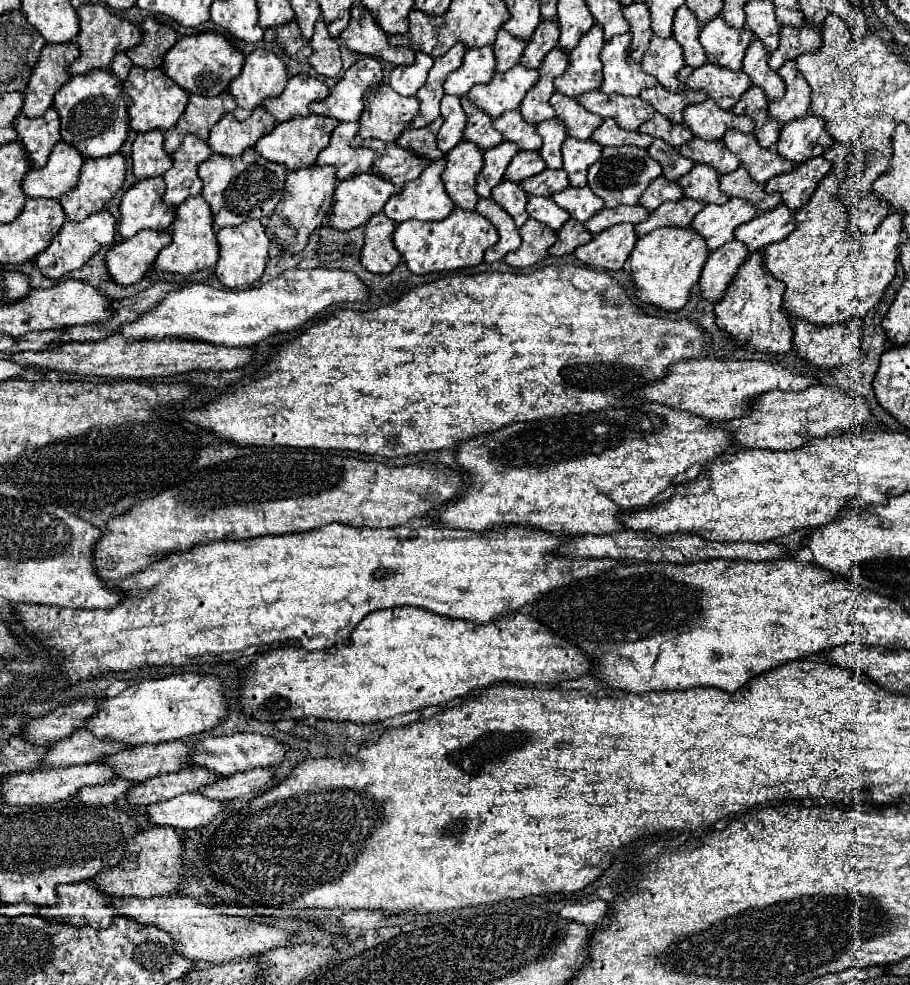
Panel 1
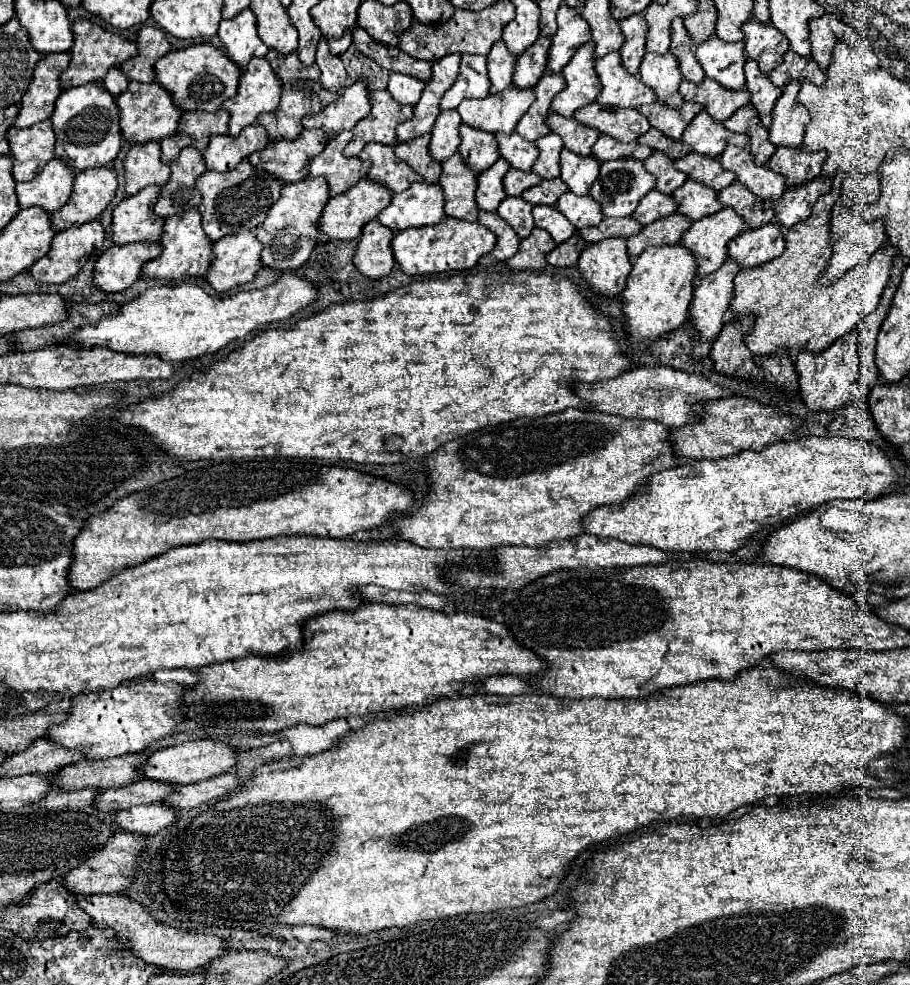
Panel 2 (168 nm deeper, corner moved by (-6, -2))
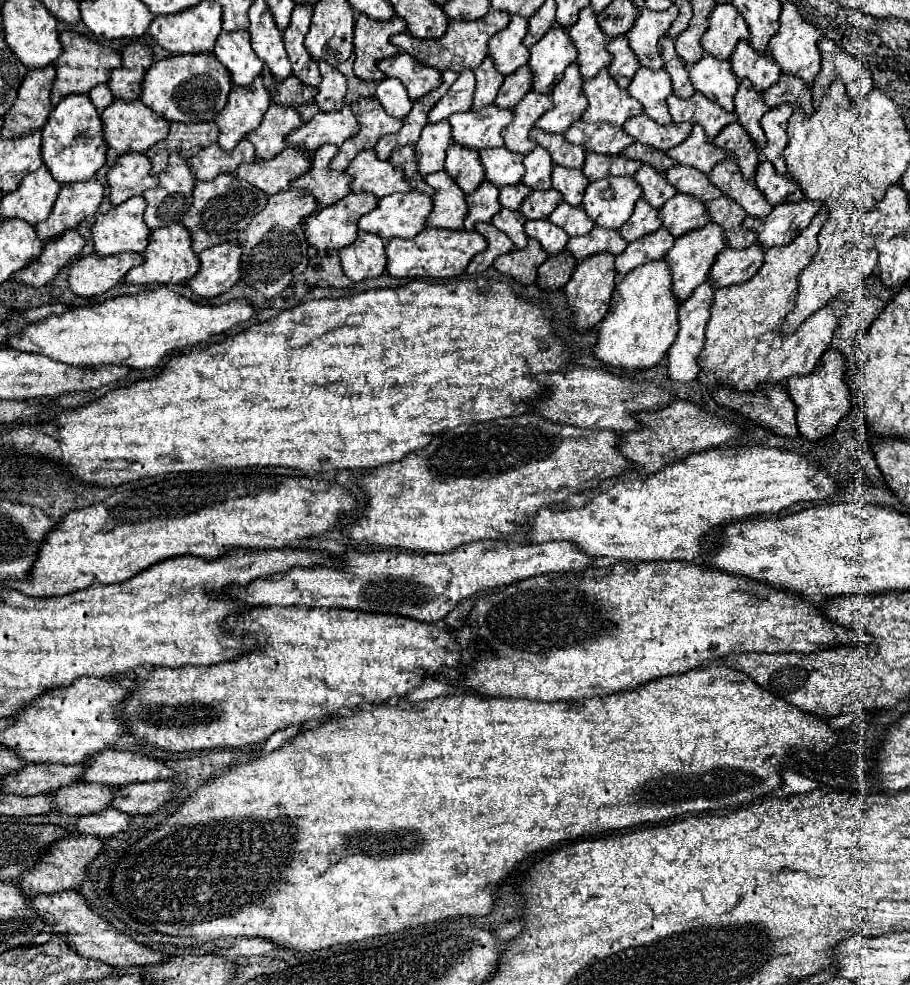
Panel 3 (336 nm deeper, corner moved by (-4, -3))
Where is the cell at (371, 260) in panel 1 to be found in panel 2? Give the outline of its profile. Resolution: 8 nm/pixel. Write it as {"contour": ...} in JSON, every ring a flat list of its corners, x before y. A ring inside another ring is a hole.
{"contour":[[376,219,364,227,364,235,354,251,356,269,370,279,386,277,392,271,394,255,392,255,392,231,380,225]]}

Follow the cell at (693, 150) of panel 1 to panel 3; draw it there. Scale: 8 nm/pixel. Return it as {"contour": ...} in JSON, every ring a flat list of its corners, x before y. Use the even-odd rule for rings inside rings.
{"contour":[[672,166,668,172,668,182,672,182,672,186,676,186,678,192,684,194,692,194,696,198,700,198,702,202,714,200,718,196,722,196,722,190,716,190,716,186,708,180,708,176,700,170,694,170,692,166]]}

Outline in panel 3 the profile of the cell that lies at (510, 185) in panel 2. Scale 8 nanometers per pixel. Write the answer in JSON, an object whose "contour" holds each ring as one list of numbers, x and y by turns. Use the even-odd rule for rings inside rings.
{"contour":[[514,184,514,186,502,186,500,188,500,204,504,208,510,208,510,210,518,210,522,200,532,192,530,186,522,186,520,184]]}

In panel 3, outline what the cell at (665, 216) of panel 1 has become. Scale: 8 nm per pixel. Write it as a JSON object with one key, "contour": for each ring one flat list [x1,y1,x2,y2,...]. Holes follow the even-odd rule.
{"contour":[[658,228,638,242,630,242,628,248,616,258,618,274,628,274,636,266,652,260,662,260,664,254,674,246,674,236,666,228]]}

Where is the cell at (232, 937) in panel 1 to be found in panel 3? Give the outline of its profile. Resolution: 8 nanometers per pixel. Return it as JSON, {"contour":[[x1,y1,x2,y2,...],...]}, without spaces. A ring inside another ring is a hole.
{"contour":[[66,890,66,892,56,892,56,894,38,894,32,898,30,902,32,910,36,910,44,920,44,932,42,936,34,938,34,944,44,944,50,940,52,934,66,934,68,936,68,944,82,954,84,958,92,958,92,960,100,960,108,966,114,968,138,968,138,966,156,966,162,960,168,960,170,956,164,952,154,952,150,946,138,944,134,942,132,936,118,932,108,920,104,920,86,900,84,894,76,892,76,890]]}

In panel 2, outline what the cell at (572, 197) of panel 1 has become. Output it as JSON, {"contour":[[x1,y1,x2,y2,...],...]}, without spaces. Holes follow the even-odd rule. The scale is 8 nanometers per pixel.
{"contour":[[564,193,558,203,556,209,562,211,562,215,576,227,588,227,588,225,598,225,602,221,602,209,594,203,594,199,590,195,574,195,574,193]]}

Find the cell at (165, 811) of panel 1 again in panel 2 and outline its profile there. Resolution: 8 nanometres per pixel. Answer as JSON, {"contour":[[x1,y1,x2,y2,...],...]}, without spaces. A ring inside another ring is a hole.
{"contour":[[150,803,150,805,140,805,140,807,130,807,126,811,118,811,112,817,112,825,128,833,154,835,160,829,174,823,178,815,180,813,176,809,170,809,162,803]]}

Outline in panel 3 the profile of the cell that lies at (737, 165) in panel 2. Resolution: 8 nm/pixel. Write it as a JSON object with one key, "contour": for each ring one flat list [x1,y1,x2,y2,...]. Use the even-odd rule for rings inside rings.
{"contour":[[732,160,718,162,708,174,708,178,712,184,716,184,722,190,722,194,734,198,750,216,764,218,772,212,772,206,768,206,768,200,758,190,756,182,744,180,736,162]]}

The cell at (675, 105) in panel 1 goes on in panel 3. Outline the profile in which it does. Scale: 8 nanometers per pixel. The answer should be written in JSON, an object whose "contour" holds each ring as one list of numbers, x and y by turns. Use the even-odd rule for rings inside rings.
{"contour":[[640,114,640,116,628,118,628,122,624,122,624,130,630,136,634,136,634,140,666,152,666,150,678,146,692,132,692,124,682,122,682,124,664,126,664,124,654,122,646,114]]}

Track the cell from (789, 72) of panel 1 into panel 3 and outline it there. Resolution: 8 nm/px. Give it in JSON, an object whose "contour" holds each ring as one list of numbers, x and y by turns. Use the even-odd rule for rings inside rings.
{"contour":[[774,106,770,108,764,118,762,118,762,128,766,134,766,148,762,148,762,154,774,164,774,168,784,174,786,172,786,160,782,156,782,150,788,144,788,136,786,136,786,124,788,118,792,116,792,106]]}

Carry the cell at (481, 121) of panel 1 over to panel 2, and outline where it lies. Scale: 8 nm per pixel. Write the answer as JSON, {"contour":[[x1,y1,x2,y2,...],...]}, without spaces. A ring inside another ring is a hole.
{"contour":[[460,125,460,137,462,141,458,145,458,153,474,173,480,175,498,161,498,145,494,135,472,129,468,125]]}

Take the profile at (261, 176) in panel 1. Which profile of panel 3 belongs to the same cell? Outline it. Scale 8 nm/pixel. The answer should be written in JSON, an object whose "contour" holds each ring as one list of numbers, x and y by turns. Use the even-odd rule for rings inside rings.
{"contour":[[220,174,214,180,198,180,192,196,194,202,186,212,186,216,182,218,182,222,186,228,190,228,192,246,196,254,216,244,236,240,238,232,244,230,252,222,252,218,260,210,264,210,268,202,268,196,264,192,260,192,256,186,248,184,246,180,236,178,236,174]]}

